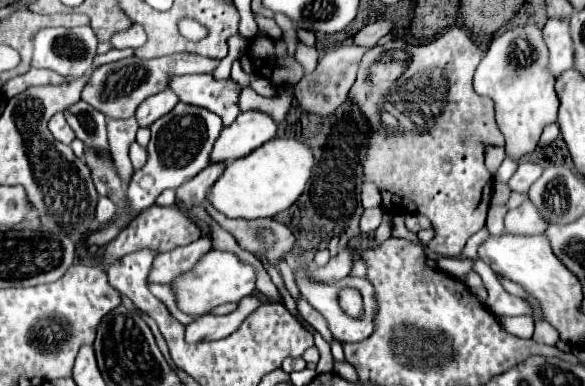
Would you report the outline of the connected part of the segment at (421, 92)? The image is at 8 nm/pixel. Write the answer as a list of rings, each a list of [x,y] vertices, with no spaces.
[[[459,26],[445,28],[427,44],[391,40],[365,54],[357,80],[349,92],[351,100],[361,108],[363,116],[373,126],[367,160],[363,164],[363,180],[373,180],[379,186],[387,212],[417,212],[431,220],[437,236],[429,248],[437,256],[459,258],[465,242],[485,226],[493,178],[483,164],[483,146],[503,146],[505,142],[495,120],[493,100],[481,98],[473,90],[475,68],[485,54],[479,44],[481,42],[477,42],[469,30]]]

